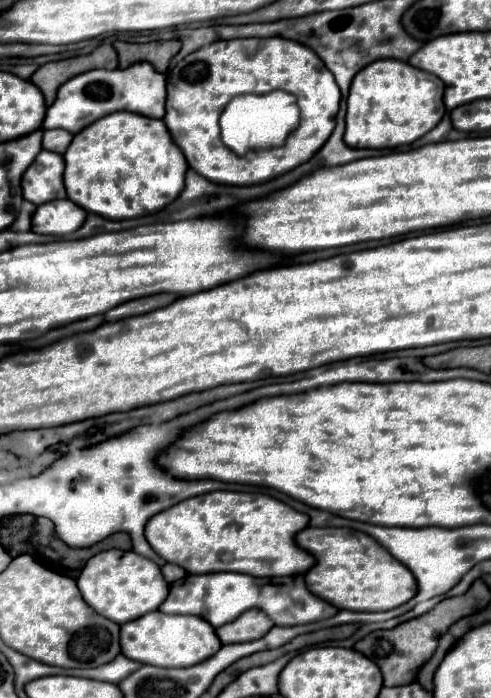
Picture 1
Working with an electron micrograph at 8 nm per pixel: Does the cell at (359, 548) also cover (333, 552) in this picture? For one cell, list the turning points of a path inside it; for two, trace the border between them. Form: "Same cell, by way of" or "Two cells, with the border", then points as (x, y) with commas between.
Same cell, by way of (340, 549)

